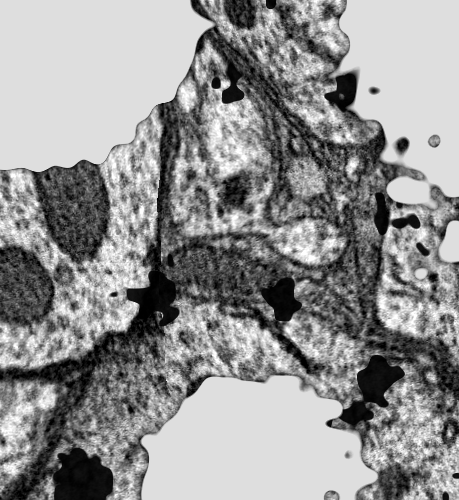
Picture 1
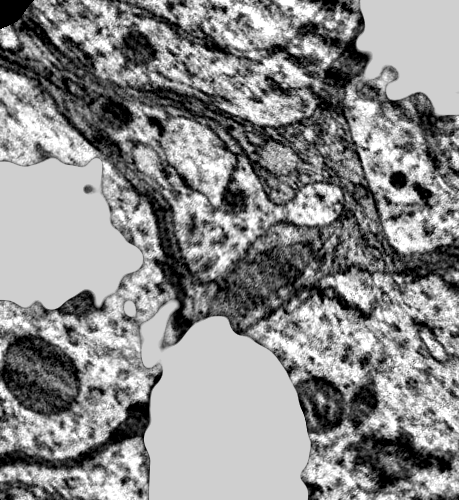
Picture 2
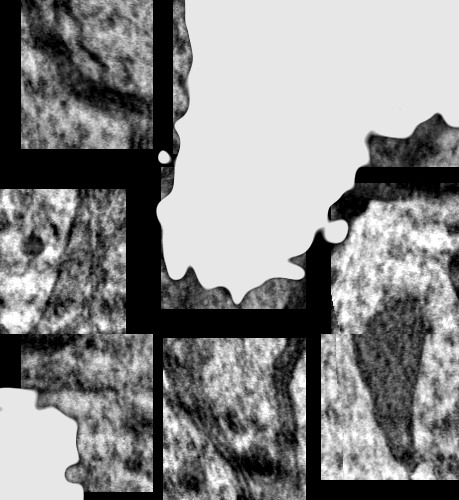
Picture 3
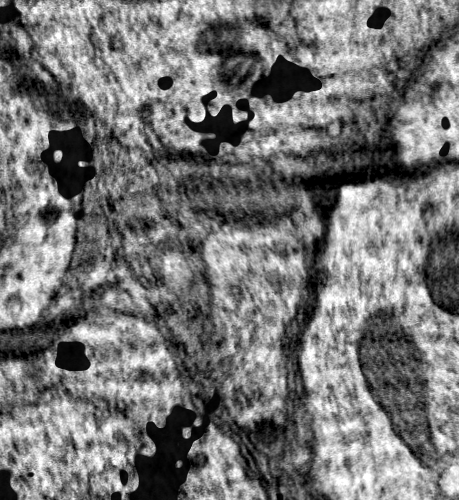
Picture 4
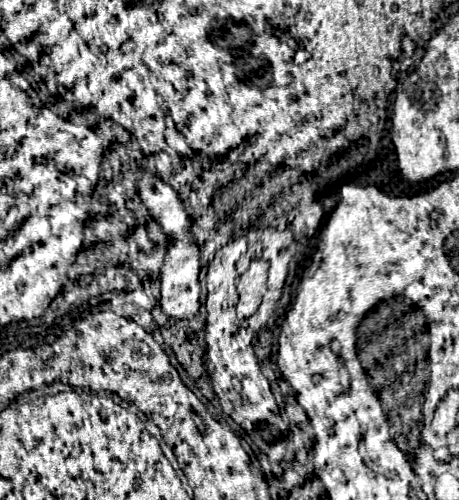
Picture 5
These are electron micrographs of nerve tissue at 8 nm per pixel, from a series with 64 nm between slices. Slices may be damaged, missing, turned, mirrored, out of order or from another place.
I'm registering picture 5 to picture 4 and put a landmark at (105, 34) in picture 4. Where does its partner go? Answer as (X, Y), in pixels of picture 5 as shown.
(116, 42)

